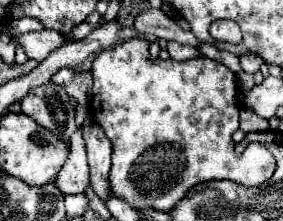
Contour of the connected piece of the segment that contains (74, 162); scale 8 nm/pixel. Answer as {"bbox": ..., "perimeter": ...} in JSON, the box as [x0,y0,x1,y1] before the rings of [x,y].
{"bbox":[56,105,90,195],"perimeter":[[[77,105],[75,108],[75,121],[78,125],[76,133],[70,139],[70,157],[60,169],[56,177],[56,185],[64,195],[70,193],[84,193],[90,185],[90,175],[88,175],[88,161],[86,155],[85,142],[83,139],[82,123],[87,116],[87,107]]]}

